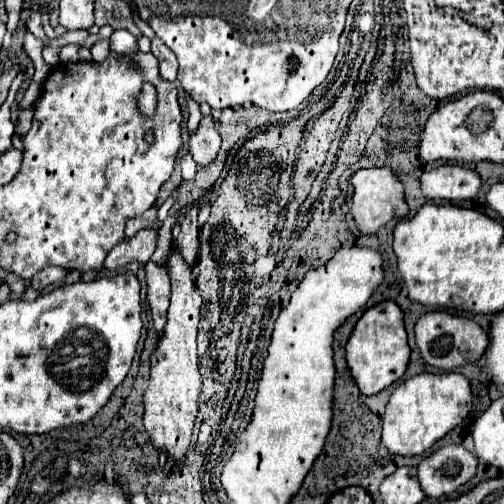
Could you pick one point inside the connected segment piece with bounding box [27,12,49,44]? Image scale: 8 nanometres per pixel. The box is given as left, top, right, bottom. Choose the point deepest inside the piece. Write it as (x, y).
(34, 23)

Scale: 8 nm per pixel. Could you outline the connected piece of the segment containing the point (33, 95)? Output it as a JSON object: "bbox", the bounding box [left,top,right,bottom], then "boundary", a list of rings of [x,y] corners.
{"bbox":[19,80,41,114],"boundary":[[[31,80],[31,84],[29,84],[29,88],[25,90],[25,94],[23,94],[23,100],[19,102],[19,114],[21,112],[25,112],[29,106],[33,106],[33,102],[37,100],[37,96],[39,96],[39,88],[41,88],[41,84],[39,82],[35,82],[35,80]]]}

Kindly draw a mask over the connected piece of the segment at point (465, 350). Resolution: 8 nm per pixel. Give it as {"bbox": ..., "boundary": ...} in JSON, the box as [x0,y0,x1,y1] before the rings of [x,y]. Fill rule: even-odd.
{"bbox":[415,310,489,370],"boundary":[[[439,310],[427,312],[417,320],[415,342],[417,342],[417,348],[427,364],[445,368],[445,370],[465,366],[469,362],[477,362],[489,344],[487,332],[477,322],[473,322],[465,316],[453,316],[453,314],[439,312]]]}

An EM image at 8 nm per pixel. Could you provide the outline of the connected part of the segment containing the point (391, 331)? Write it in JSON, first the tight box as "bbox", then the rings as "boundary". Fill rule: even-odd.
{"bbox":[345,302,411,396],"boundary":[[[379,302],[365,310],[365,314],[357,320],[345,346],[345,360],[357,388],[365,396],[373,396],[397,382],[405,374],[409,364],[409,352],[411,350],[407,344],[401,308],[395,302]]]}

